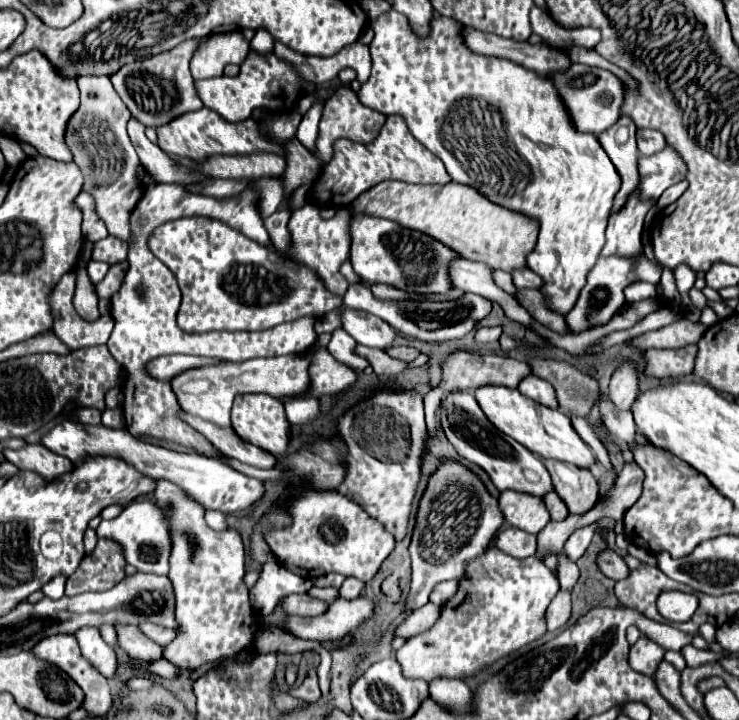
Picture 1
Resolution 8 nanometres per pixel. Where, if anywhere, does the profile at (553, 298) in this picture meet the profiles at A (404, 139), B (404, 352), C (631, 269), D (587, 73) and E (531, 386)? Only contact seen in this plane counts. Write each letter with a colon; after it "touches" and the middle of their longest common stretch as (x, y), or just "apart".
A: touches (422, 144)
B: apart
C: touches (583, 285)
D: touches (568, 110)
E: apart

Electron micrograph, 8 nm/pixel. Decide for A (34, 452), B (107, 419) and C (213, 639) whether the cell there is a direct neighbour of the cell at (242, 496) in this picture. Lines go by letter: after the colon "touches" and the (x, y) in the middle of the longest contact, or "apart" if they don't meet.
A: touches (56, 452)
B: touches (112, 428)
C: touches (183, 490)

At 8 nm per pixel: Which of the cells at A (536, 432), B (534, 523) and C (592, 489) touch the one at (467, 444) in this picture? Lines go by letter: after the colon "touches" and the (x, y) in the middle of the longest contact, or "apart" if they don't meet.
A: touches (501, 431)
B: touches (522, 492)
C: touches (548, 473)

